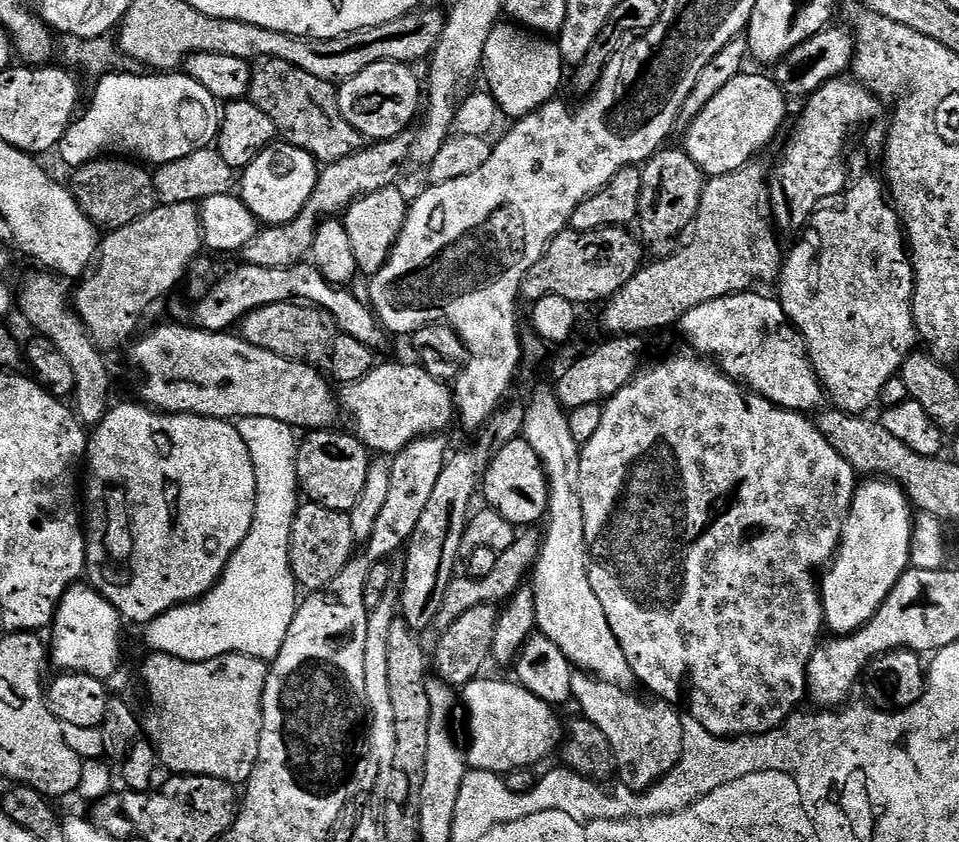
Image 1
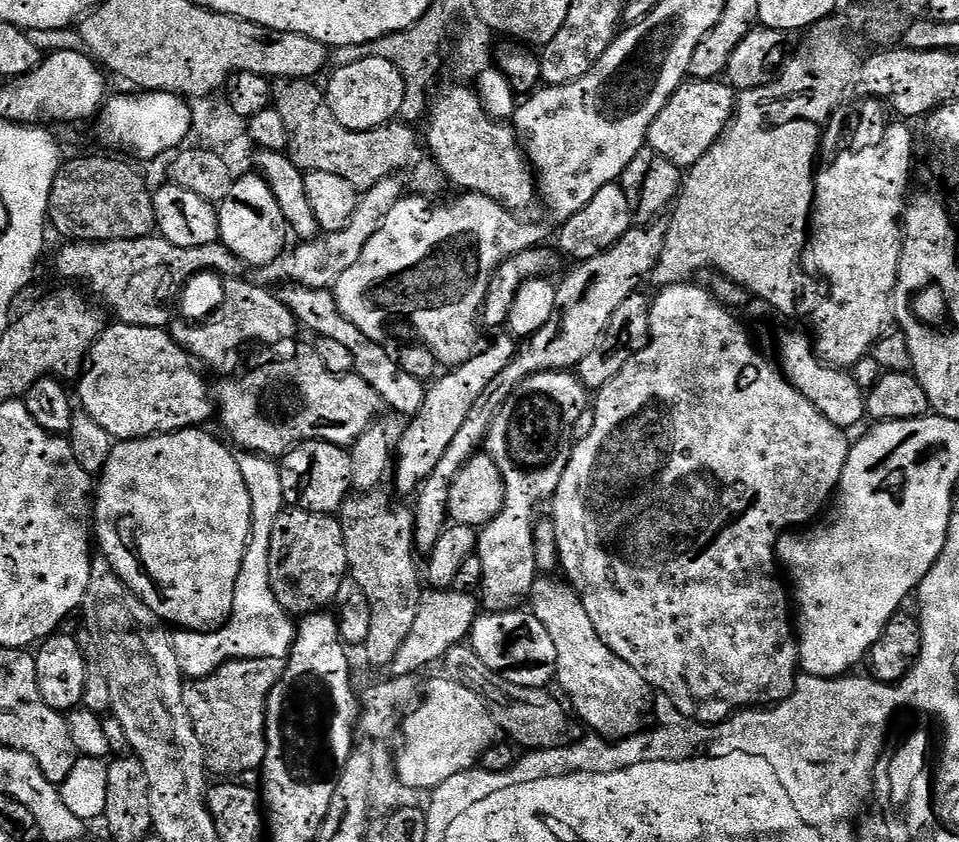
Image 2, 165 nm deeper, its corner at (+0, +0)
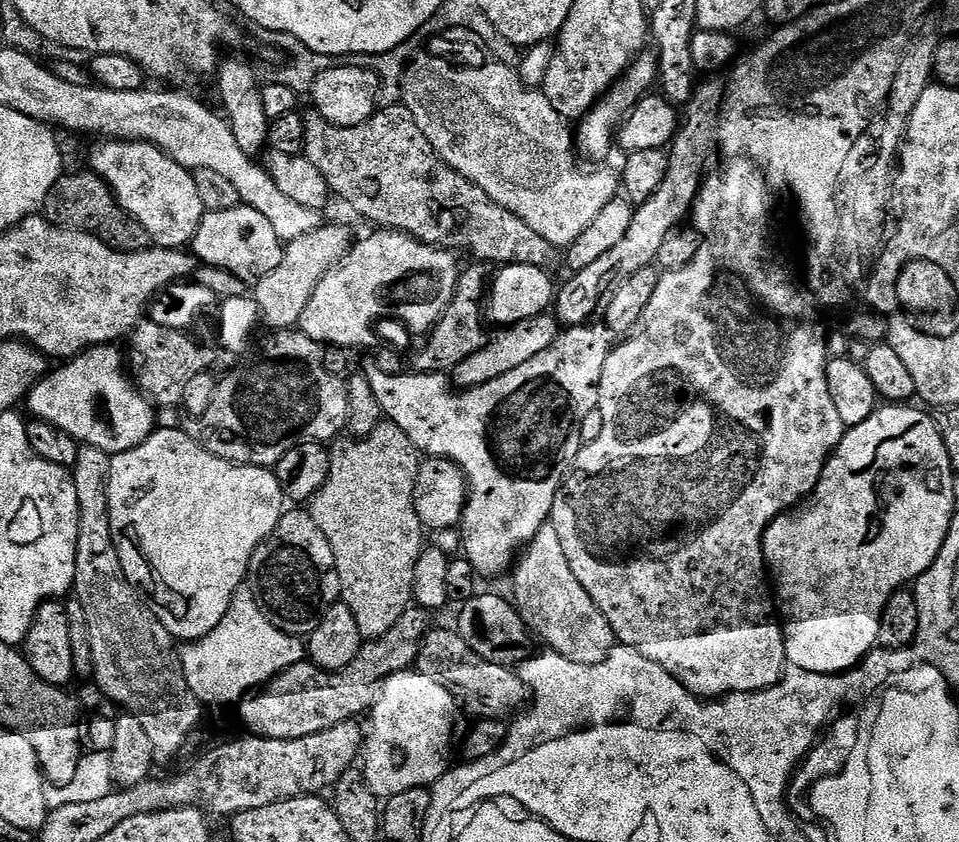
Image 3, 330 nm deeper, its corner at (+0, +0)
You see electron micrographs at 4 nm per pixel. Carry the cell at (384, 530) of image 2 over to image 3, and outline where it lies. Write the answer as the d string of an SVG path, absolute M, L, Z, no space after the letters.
M382 422L366 437L347 439L331 445L328 477L322 490L310 501L310 515L318 530L326 534L330 550L334 550L342 603L354 614L354 622L358 622L365 641L373 641L383 638L414 600L416 567L426 547L426 529L414 506L422 454L398 426L387 422Z

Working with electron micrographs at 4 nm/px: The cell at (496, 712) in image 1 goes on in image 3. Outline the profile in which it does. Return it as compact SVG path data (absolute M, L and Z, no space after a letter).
M419 670L394 673L378 689L376 703L367 717L368 728L362 745L362 779L377 798L402 796L406 792L428 790L447 775L452 760L452 735L456 732L458 701L446 686L426 678Z

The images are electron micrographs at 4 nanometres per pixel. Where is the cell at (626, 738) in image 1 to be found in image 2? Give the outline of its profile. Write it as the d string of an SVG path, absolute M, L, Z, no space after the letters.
M537 578L530 597L530 611L536 615L538 622L542 622L542 626L546 626L550 639L554 642L554 650L558 650L556 680L560 684L559 691L566 700L568 695L567 703L571 711L577 717L580 715L592 727L589 729L595 735L611 742L622 740L626 736L635 736L645 727L644 719L647 716L649 719L650 709L654 704L654 690L642 678L642 674L634 670L634 666L622 662L622 658L618 658L618 654L614 654L614 650L610 650L610 646L606 646L606 642L598 638L598 630L594 630L594 622L590 622L590 614L586 614L586 606L582 606L580 595L571 584L560 580Z

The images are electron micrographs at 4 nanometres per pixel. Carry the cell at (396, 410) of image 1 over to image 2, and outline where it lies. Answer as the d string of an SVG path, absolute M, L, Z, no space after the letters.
M315 350L300 352L297 356L288 356L273 364L264 364L246 373L240 381L226 381L220 392L218 388L218 420L220 416L228 431L227 439L237 449L269 458L283 457L285 452L303 440L325 440L331 444L350 446L371 424L377 423L379 416L376 415L379 412L382 412L382 405L370 382L355 374L343 376L326 370L326 365Z

